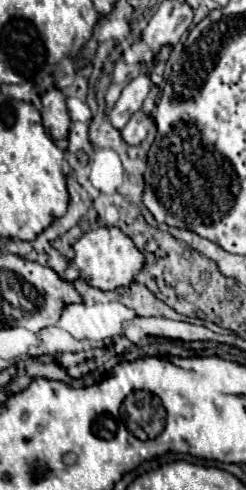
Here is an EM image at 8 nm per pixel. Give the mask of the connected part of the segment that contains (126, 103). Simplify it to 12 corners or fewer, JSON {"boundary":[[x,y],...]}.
{"boundary":[[136,76],[124,86],[108,120],[122,130],[142,108],[152,82]]}

